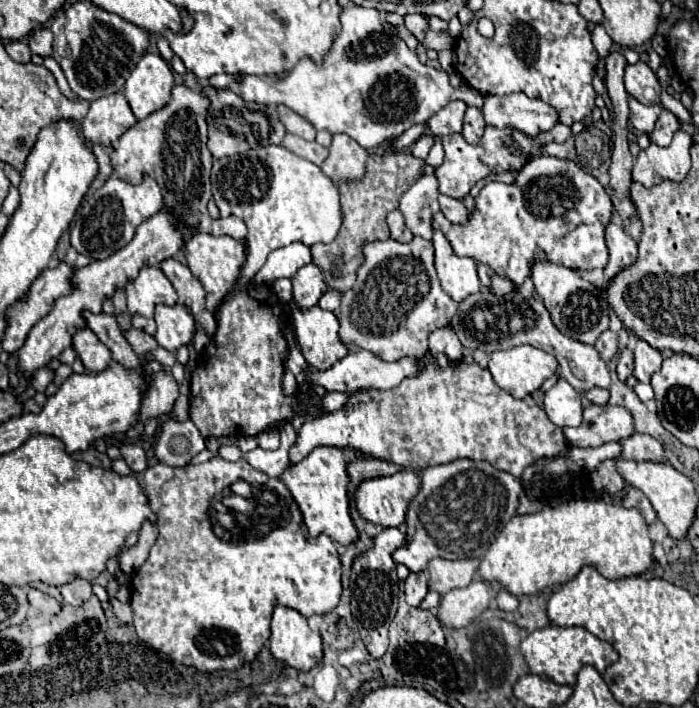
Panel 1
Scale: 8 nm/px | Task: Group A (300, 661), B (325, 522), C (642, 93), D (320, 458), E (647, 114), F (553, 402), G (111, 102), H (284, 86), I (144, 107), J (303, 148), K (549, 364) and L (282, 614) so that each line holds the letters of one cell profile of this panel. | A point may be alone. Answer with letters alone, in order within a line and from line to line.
A L
B D
C
E
F
G
H
I
J
K

